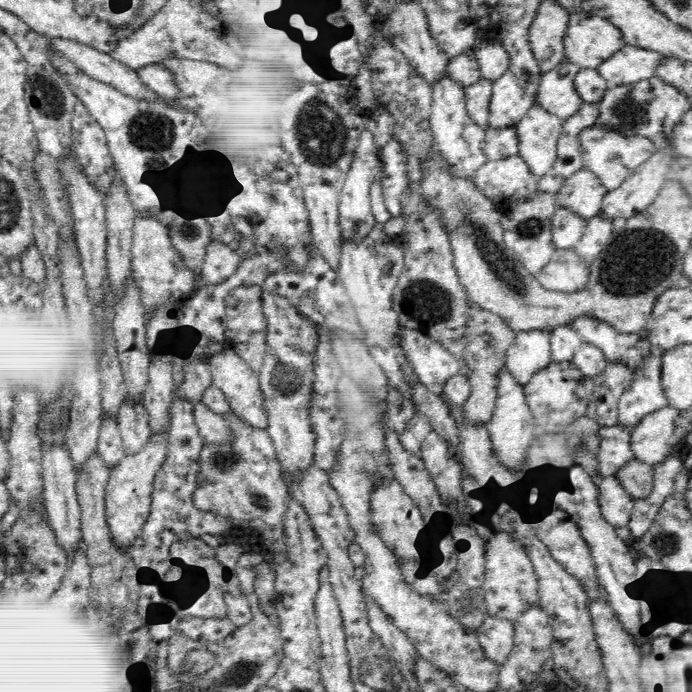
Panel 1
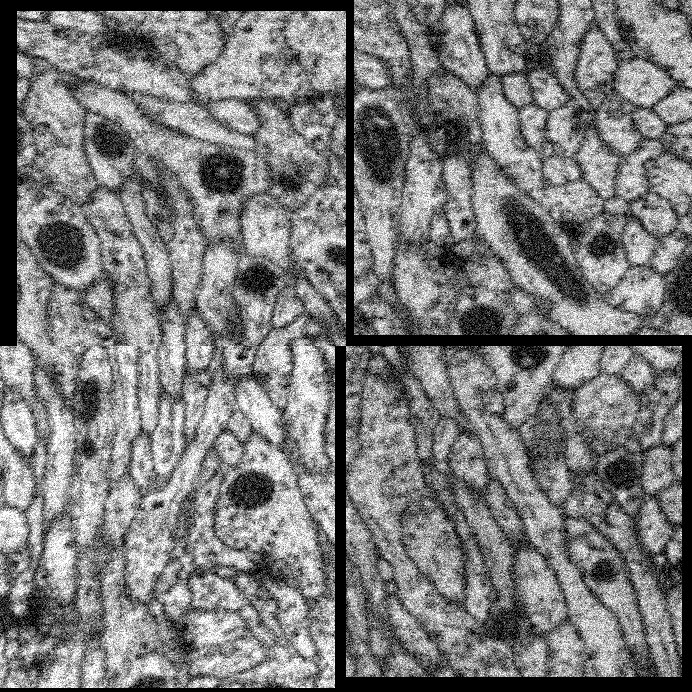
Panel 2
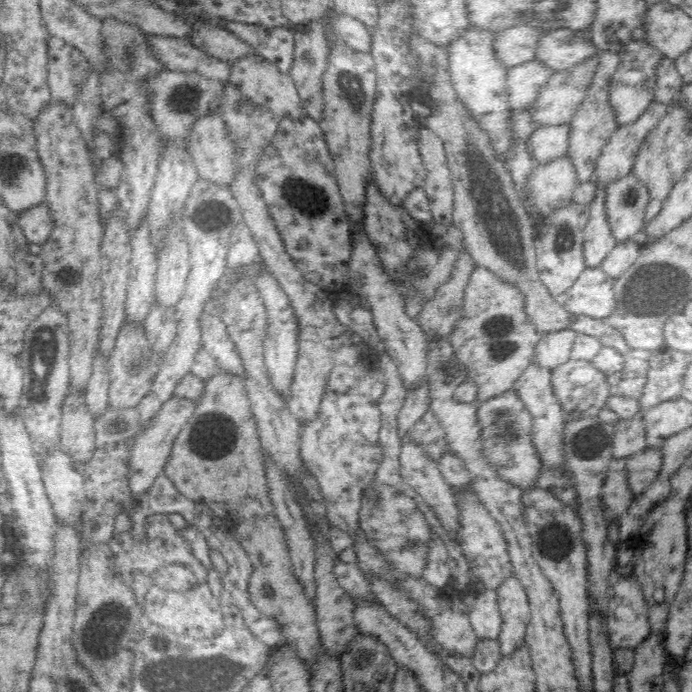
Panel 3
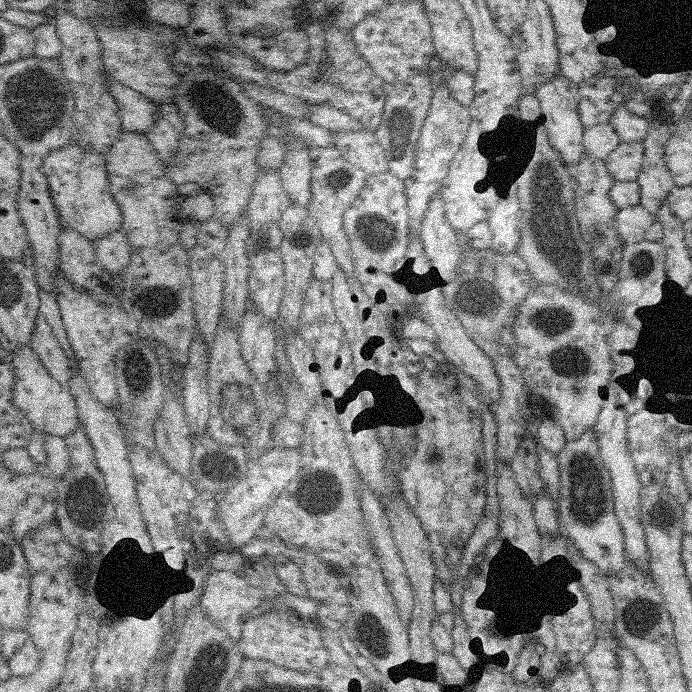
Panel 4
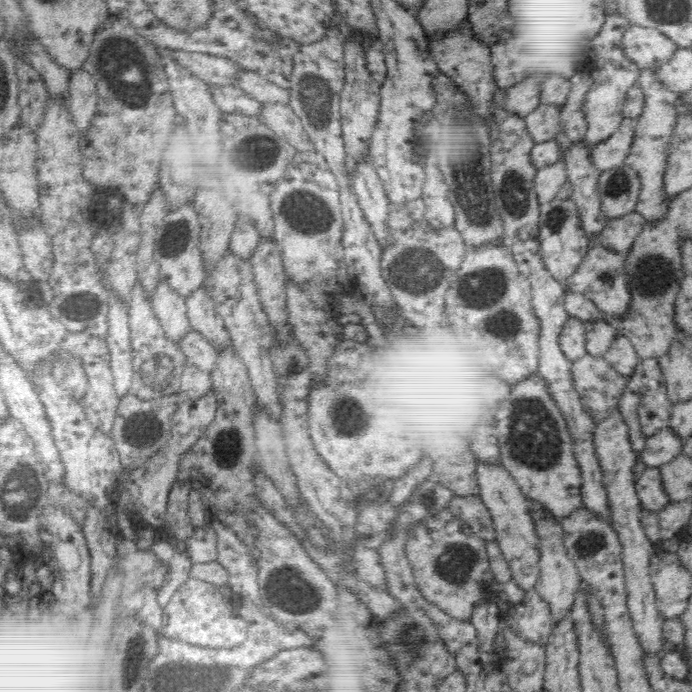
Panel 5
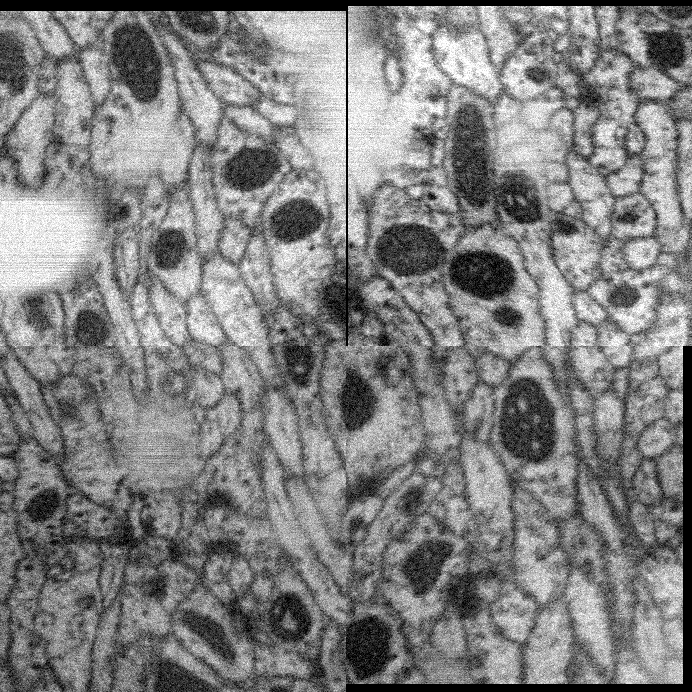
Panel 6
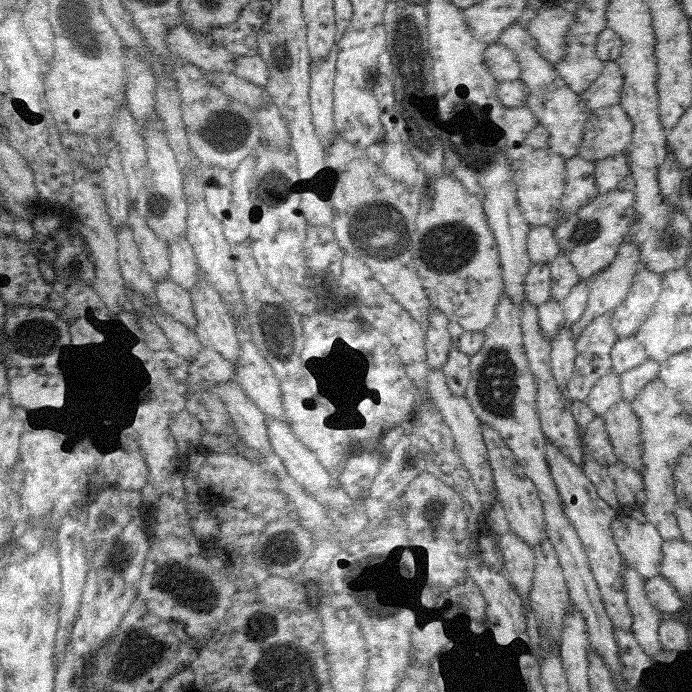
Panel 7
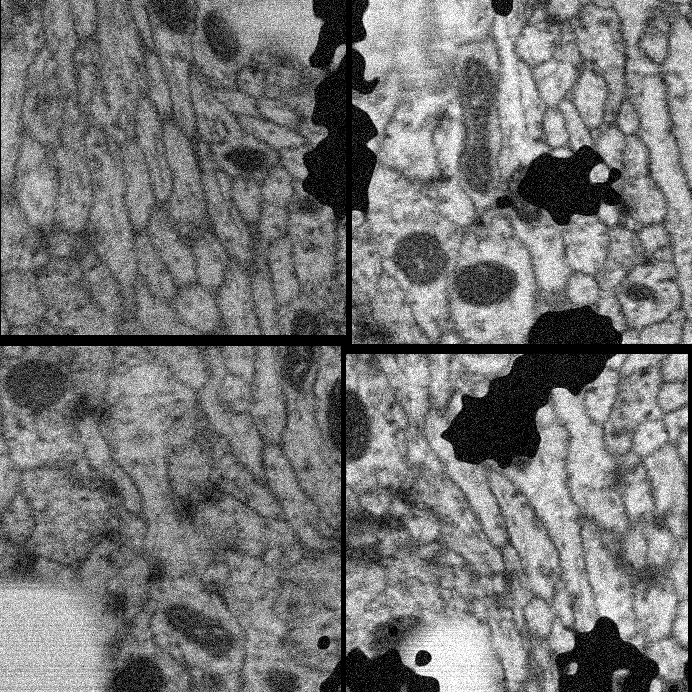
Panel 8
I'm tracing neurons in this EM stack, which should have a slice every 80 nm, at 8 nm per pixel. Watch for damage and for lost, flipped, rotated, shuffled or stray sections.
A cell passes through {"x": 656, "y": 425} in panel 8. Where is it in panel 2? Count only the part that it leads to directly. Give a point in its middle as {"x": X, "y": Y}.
{"x": 658, "y": 473}

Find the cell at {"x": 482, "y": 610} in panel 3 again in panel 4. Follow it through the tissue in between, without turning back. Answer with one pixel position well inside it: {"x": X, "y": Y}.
{"x": 572, "y": 691}

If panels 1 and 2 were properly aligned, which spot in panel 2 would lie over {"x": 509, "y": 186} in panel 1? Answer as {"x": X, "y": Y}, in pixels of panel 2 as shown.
{"x": 574, "y": 210}

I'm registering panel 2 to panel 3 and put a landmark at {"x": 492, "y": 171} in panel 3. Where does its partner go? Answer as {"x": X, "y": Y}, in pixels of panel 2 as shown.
{"x": 515, "y": 191}

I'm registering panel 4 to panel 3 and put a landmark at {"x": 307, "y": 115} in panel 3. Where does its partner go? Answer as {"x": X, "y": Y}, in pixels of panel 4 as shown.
{"x": 389, "y": 167}

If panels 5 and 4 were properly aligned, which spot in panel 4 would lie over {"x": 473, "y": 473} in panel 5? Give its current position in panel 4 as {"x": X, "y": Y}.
{"x": 530, "y": 528}

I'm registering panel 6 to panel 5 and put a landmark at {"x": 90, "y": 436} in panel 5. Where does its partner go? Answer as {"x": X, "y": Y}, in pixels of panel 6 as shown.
{"x": 113, "y": 464}

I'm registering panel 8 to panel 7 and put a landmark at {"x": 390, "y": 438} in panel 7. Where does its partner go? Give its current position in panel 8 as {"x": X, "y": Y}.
{"x": 396, "y": 504}

